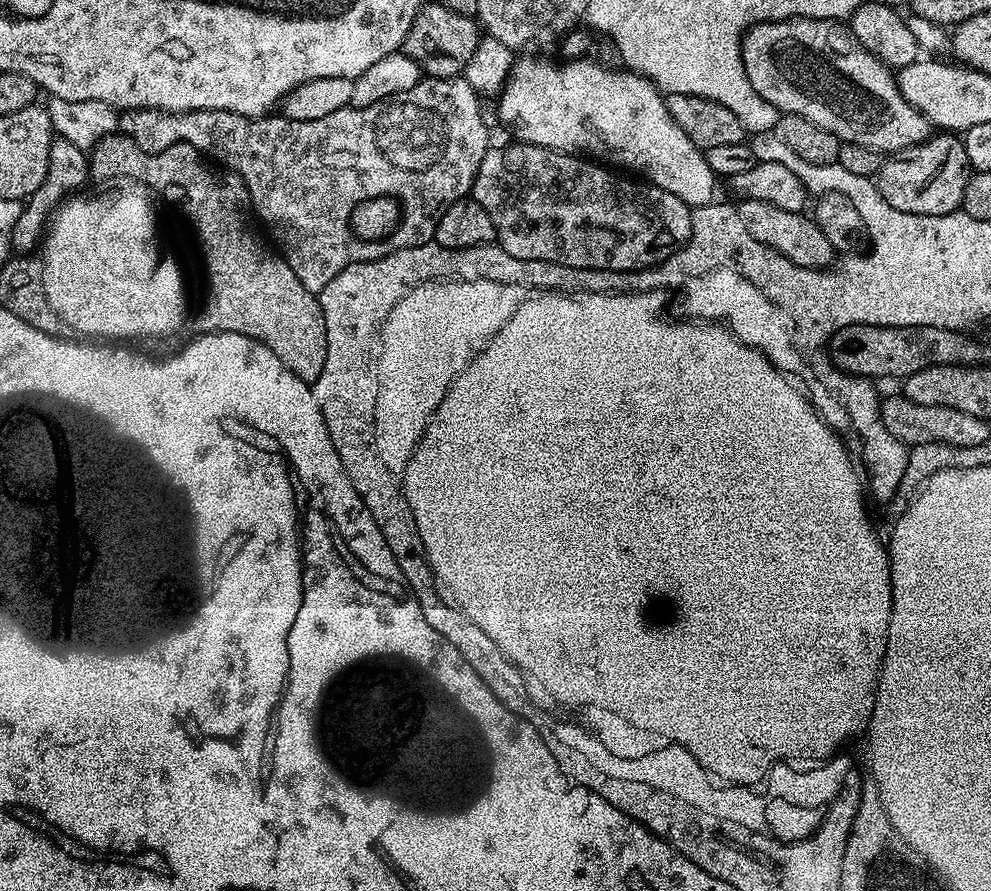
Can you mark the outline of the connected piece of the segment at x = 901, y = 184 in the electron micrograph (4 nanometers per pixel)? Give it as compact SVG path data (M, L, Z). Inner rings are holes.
M932 134L920 144L891 153L874 179L880 191L879 199L890 202L894 210L945 216L963 205L969 175L970 165L963 139L956 134Z

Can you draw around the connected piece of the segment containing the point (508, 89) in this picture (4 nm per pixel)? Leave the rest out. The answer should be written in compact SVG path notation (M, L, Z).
M536 54L521 56L513 63L498 96L499 123L512 128L517 141L609 160L604 162L637 172L632 174L644 176L640 178L674 194L674 198L682 198L691 209L713 202L718 177L710 170L702 149L694 146L686 138L686 130L670 118L664 96L647 76L607 68L593 58L568 58L560 62L564 64L555 64L539 60Z

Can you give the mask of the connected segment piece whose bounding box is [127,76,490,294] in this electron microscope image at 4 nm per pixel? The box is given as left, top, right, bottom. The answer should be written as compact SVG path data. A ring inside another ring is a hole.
M451 76L450 78L421 78L409 92L392 96L389 100L374 102L370 106L362 106L361 108L345 107L326 115L324 118L317 118L313 121L292 121L288 120L283 114L269 114L267 116L255 117L234 114L226 110L163 112L157 108L138 108L131 113L132 121L129 122L129 129L127 128L127 131L138 148L145 152L166 150L168 146L174 146L175 143L189 143L190 146L197 148L205 157L215 161L217 165L223 166L225 169L231 170L236 175L241 176L248 191L248 202L255 219L257 216L268 227L268 232L272 235L273 242L280 247L277 248L279 255L283 256L285 262L290 266L290 270L294 270L298 282L302 282L302 286L306 286L306 290L318 294L324 289L326 282L330 282L330 278L334 278L342 270L346 270L346 266L357 264L358 262L377 260L391 252L406 250L410 246L429 243L435 237L436 223L438 222L438 218L442 218L445 208L448 208L454 202L465 199L471 193L472 183L478 174L478 166L482 166L482 158L488 153L490 147L490 141L488 141L490 128L482 122L478 114L477 105L479 98L480 96L477 95L474 89L460 76ZM374 194L380 194L384 200L394 202L402 210L402 214L404 214L404 224L398 230L396 238L392 238L392 242L390 244L384 244L384 246L364 246L364 244L352 240L348 236L348 230L346 230L346 216L348 216L348 210L350 210L352 202L356 202L360 198L374 196Z

